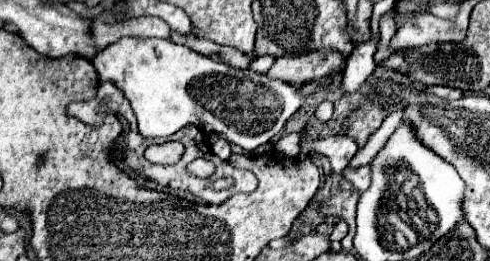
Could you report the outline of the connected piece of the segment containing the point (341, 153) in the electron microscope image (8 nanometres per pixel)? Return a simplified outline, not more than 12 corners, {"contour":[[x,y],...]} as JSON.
{"contour":[[329,136],[301,144],[299,160],[311,152],[331,160],[333,174],[343,178],[359,148],[351,136]]}

